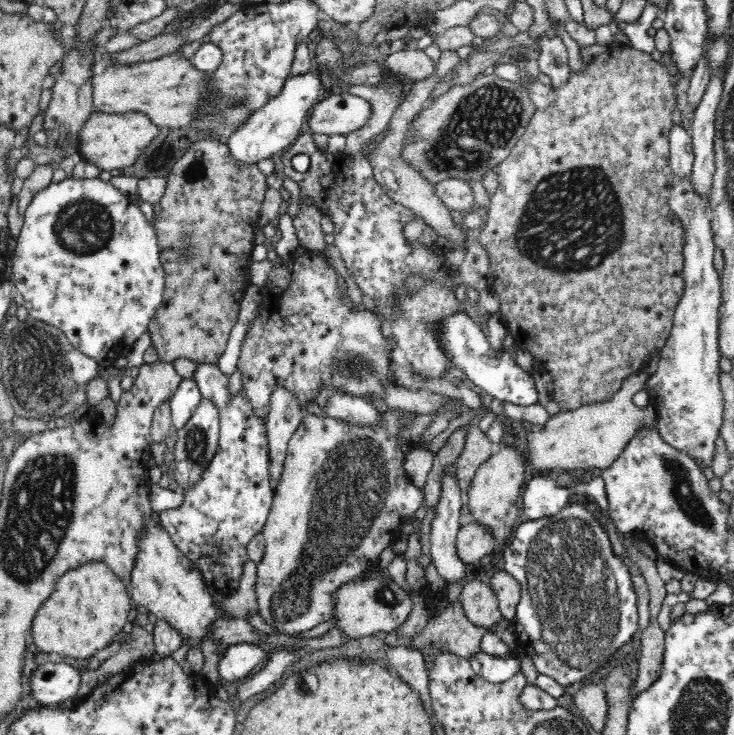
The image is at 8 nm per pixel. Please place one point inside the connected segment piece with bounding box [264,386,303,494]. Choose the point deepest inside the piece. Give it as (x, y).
(285, 416)

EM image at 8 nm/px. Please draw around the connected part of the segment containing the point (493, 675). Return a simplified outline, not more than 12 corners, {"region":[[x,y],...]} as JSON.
{"region":[[481,648],[468,660],[488,683],[504,683],[520,671],[517,649],[502,659]]}

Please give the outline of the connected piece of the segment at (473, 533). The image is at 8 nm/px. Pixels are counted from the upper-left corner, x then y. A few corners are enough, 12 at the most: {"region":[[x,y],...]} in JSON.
{"region":[[463,522],[456,554],[466,565],[494,551],[491,534]]}

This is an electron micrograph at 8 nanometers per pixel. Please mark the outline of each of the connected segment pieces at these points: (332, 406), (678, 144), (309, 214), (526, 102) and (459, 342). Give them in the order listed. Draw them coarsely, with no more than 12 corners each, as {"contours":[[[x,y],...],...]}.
{"contours":[[[335,394],[325,412],[351,426],[380,424],[376,407]],[[681,124],[669,132],[671,171],[691,176],[693,138]],[[314,207],[293,220],[300,246],[319,252],[328,247]],[[492,71],[454,85],[402,158],[435,185],[482,183],[536,110]],[[468,316],[446,318],[438,339],[485,398],[538,404],[516,352],[492,349]]]}

